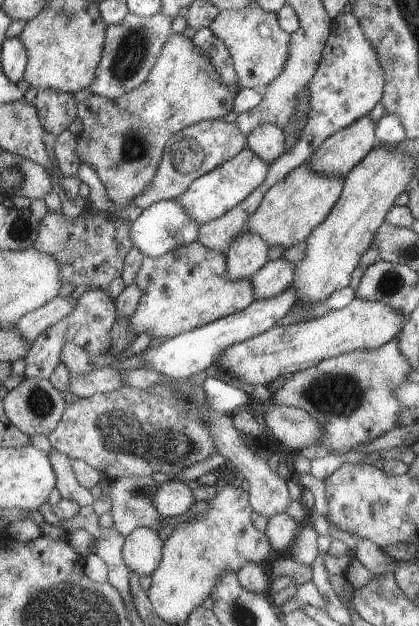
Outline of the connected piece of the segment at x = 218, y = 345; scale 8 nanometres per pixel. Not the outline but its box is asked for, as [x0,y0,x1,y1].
[144,287,299,379]

